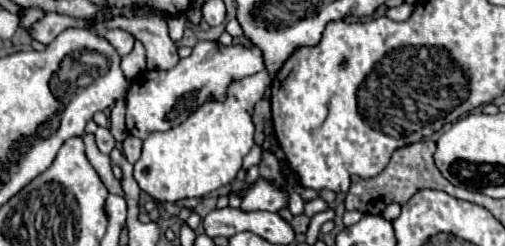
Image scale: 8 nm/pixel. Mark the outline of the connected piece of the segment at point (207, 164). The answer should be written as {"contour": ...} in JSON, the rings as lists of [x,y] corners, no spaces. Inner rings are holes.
{"contour":[[[261,71],[241,81],[231,81],[225,99],[209,99],[181,125],[169,131],[151,133],[143,141],[141,159],[135,163],[135,179],[139,187],[159,201],[179,201],[203,197],[211,191],[227,187],[243,167],[243,157],[255,145],[253,107],[271,85],[267,71]]]}

